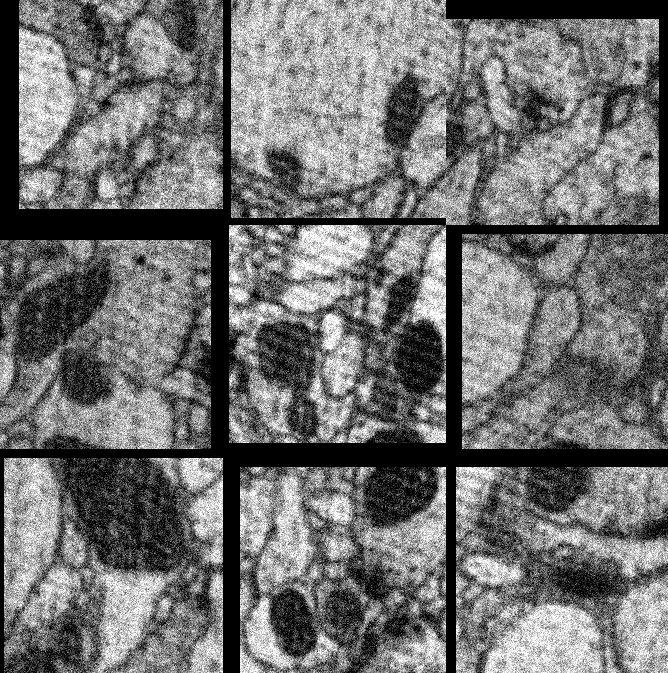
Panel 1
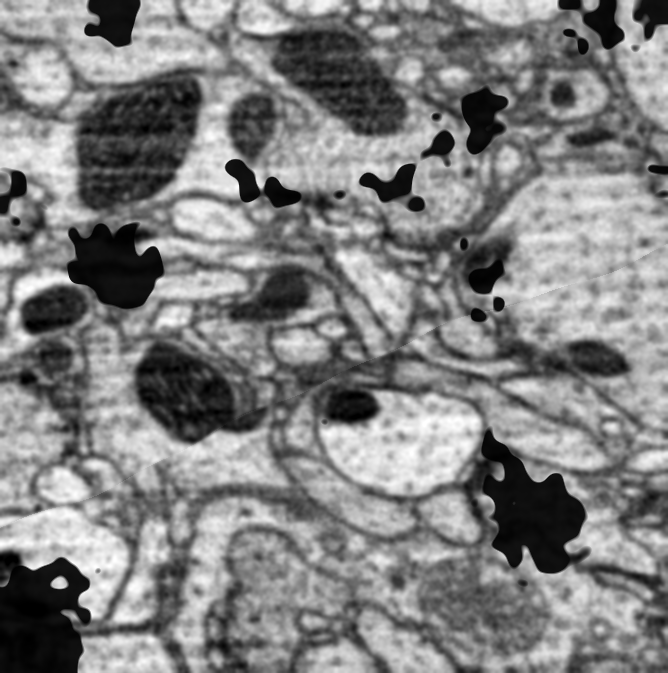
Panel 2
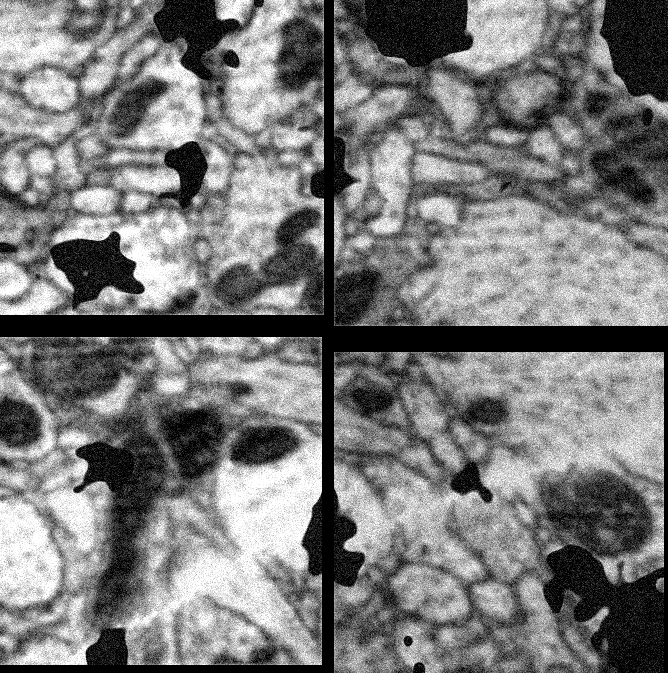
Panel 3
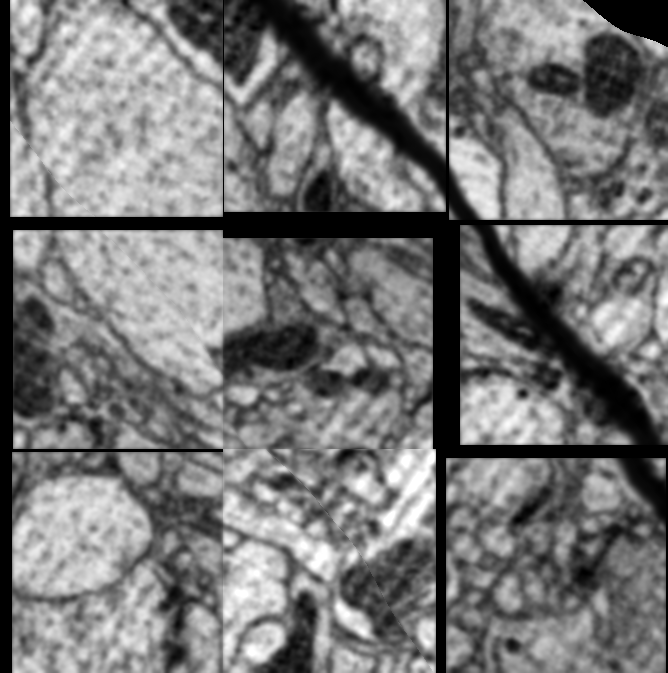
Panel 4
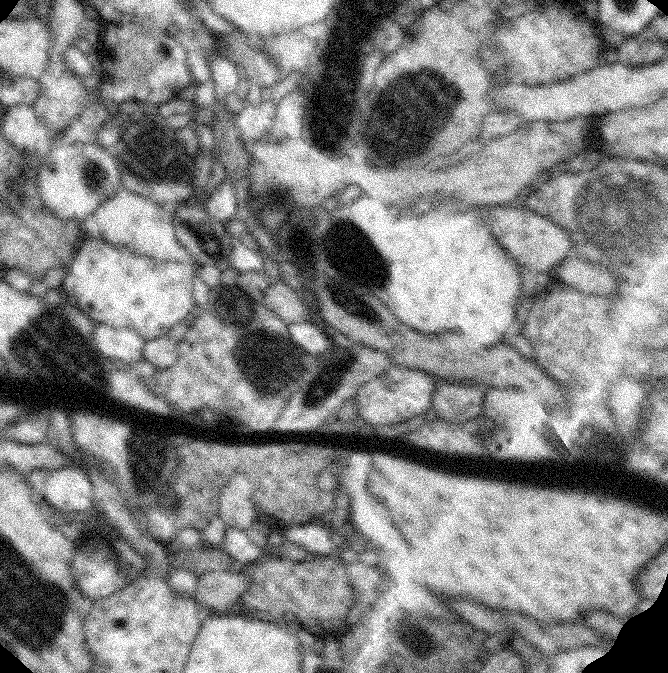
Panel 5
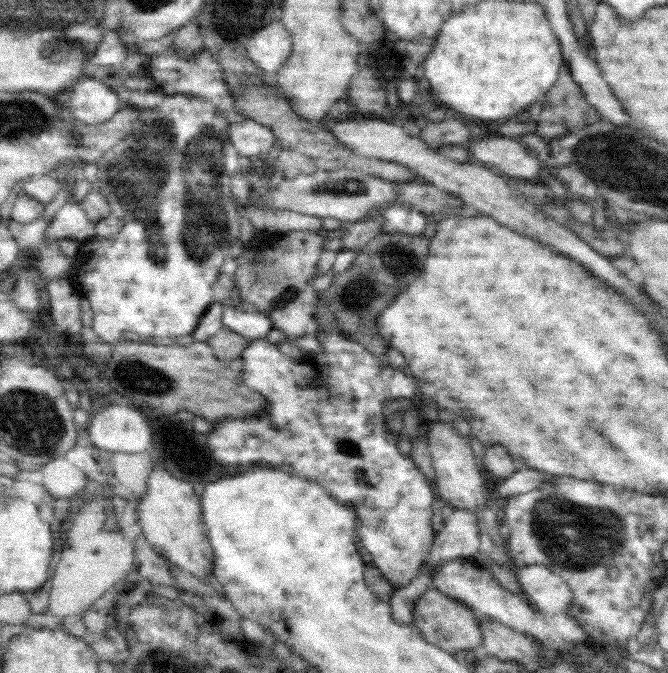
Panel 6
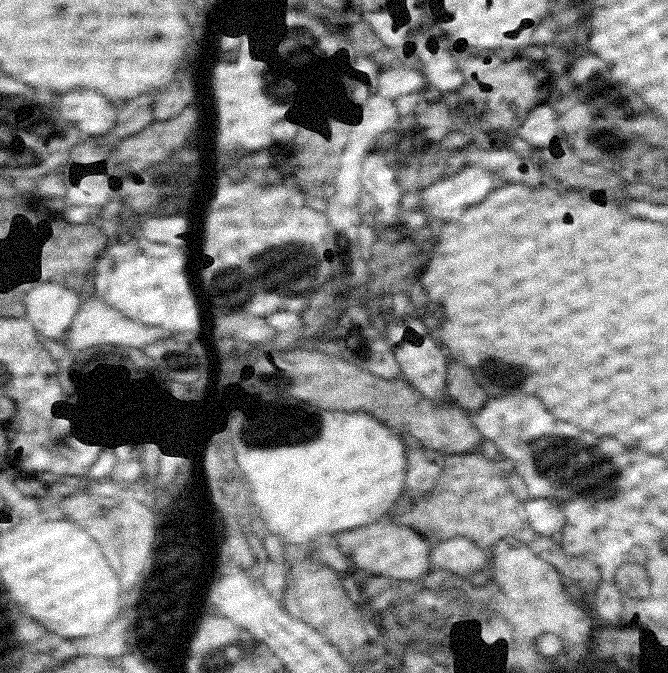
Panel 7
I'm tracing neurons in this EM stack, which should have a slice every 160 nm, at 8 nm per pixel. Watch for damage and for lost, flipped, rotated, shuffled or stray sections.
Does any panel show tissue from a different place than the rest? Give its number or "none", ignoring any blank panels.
none

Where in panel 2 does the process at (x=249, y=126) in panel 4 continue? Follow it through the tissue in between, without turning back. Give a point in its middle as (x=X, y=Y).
(x=460, y=331)

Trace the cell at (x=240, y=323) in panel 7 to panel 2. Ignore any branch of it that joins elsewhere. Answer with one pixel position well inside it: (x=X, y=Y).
(x=297, y=346)

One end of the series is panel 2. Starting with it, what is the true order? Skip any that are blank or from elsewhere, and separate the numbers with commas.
2, 1, 5, 7, 3, 4, 6

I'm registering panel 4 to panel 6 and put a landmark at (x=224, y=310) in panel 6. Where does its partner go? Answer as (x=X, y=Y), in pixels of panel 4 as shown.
(x=418, y=391)

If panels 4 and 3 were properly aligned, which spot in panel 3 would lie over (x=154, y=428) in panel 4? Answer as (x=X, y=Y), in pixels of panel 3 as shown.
(x=469, y=153)

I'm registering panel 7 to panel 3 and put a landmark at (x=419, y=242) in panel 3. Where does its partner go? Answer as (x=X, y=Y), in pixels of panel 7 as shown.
(x=411, y=235)

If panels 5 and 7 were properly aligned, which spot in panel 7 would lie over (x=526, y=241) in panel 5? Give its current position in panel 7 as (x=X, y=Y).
(x=374, y=533)

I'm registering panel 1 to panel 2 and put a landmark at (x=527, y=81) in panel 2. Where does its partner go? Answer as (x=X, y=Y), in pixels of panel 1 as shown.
(x=115, y=83)

